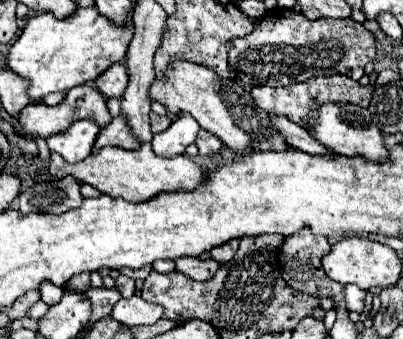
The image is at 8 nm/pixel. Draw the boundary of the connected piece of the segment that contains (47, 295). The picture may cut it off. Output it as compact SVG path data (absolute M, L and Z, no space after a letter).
M47 282L47 284L43 284L43 288L39 290L39 294L41 294L41 300L43 300L43 302L47 302L49 306L53 306L53 304L57 304L57 302L63 298L65 292L63 292L63 288Z

